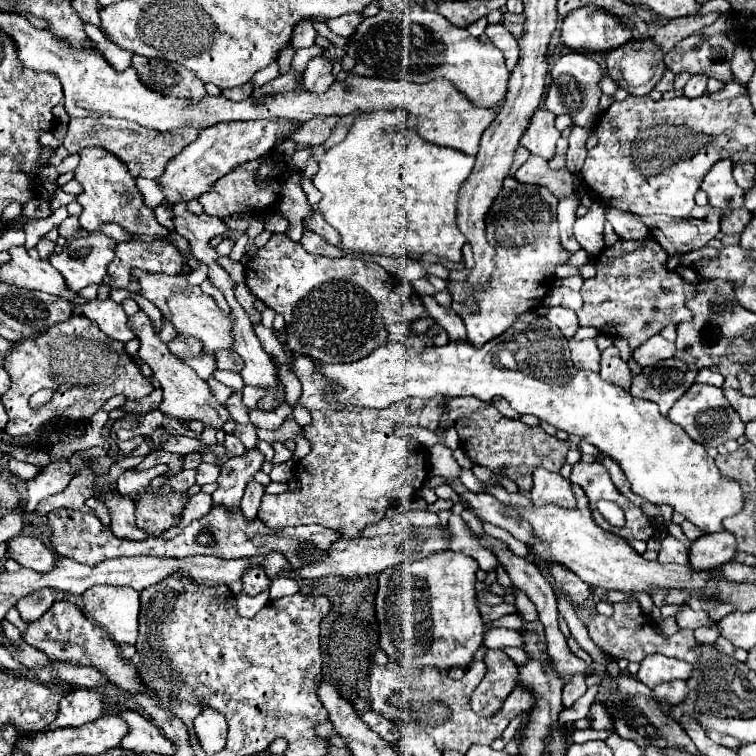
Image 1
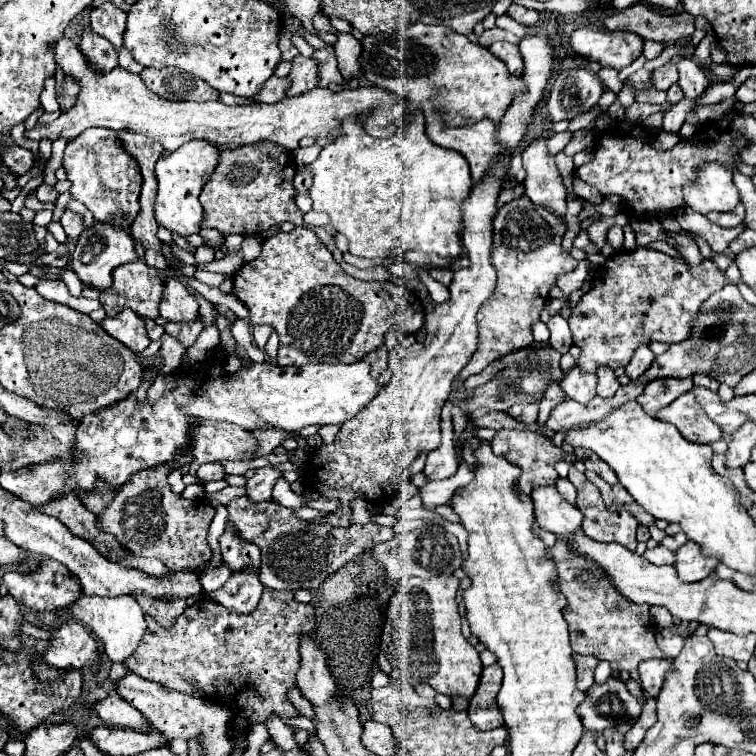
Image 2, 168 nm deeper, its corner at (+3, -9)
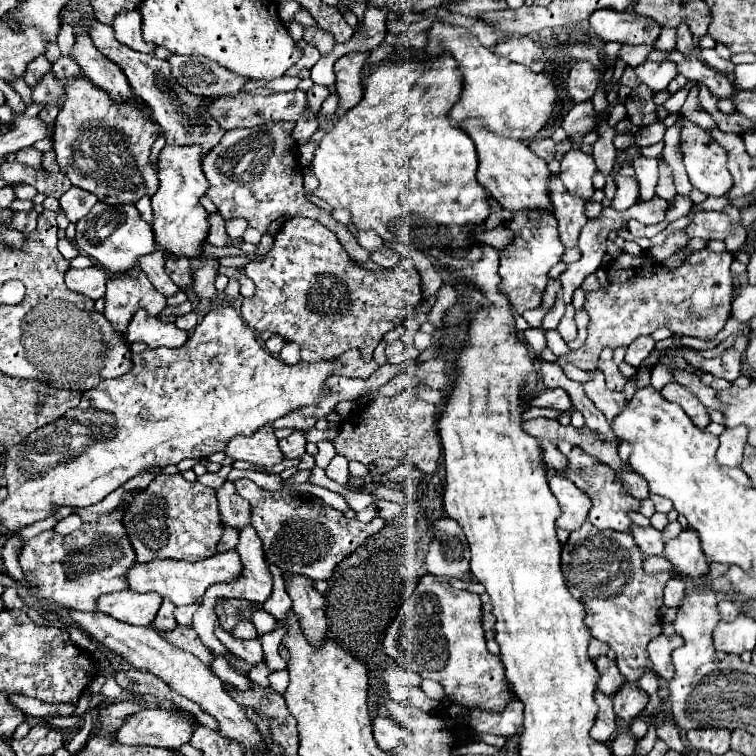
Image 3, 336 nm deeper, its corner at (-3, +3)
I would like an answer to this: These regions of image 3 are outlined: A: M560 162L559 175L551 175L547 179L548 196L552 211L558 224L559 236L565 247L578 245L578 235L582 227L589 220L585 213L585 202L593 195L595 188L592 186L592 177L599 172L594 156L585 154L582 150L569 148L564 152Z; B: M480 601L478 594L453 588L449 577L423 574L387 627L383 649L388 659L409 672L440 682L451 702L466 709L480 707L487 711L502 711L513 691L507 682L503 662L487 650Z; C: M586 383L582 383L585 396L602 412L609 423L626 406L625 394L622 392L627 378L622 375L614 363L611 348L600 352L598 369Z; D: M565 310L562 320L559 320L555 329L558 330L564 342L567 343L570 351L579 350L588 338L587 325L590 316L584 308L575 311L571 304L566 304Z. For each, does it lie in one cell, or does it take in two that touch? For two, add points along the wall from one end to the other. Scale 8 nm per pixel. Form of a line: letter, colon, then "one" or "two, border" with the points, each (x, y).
A: two, border (559, 175), (562, 185), (571, 194), (584, 202)
B: one
C: two, border (598, 369), (603, 374), (604, 383), (610, 390), (621, 391)
D: two, border (575, 311), (573, 321), (576, 325), (576, 336), (567, 343)

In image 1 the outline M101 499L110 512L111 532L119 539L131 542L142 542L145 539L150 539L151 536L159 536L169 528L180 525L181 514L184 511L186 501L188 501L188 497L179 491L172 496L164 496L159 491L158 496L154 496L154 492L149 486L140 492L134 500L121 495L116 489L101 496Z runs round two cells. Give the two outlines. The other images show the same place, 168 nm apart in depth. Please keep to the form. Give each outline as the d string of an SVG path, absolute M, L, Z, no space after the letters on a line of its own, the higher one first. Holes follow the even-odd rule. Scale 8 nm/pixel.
M148 486L134 499L135 525L150 532L152 536L159 536L169 528L180 525L187 499L188 497L179 491L172 496L164 496L159 491L158 496L154 496L154 492Z
M116 489L101 496L110 512L111 532L119 539L131 542L142 542L152 535L135 525L135 503L130 497L121 495Z

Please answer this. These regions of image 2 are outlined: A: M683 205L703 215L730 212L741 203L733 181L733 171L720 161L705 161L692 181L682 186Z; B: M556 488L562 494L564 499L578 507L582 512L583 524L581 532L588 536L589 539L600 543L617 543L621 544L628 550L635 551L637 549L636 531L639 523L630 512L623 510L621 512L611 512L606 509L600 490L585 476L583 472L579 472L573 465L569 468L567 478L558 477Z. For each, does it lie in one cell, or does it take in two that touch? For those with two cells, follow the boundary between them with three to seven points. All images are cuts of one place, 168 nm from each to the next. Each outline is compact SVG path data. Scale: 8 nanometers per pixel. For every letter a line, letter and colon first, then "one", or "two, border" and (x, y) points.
A: one
B: two, border (567, 477), (576, 491), (575, 503)

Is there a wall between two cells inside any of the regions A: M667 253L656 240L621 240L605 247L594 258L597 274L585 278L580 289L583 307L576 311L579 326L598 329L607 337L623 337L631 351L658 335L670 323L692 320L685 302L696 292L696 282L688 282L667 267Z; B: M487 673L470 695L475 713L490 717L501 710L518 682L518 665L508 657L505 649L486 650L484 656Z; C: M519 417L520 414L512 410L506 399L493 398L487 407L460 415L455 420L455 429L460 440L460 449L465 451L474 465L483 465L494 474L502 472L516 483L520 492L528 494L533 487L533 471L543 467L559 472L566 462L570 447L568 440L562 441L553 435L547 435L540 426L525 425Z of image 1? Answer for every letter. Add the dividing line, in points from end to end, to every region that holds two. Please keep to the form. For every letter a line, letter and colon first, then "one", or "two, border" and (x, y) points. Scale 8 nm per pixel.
A: one
B: one
C: two, border (490, 404), (504, 416), (518, 418)

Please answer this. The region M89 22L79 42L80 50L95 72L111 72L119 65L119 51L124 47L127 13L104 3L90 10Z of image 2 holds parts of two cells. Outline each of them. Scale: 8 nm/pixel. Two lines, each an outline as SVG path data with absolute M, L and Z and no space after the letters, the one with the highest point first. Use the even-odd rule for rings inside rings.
M104 3L90 10L89 28L95 35L102 36L120 51L124 47L124 32L127 24L127 13L112 3Z
M89 27L82 33L79 47L84 59L95 72L111 72L119 65L119 51L108 43L108 40L95 35Z

